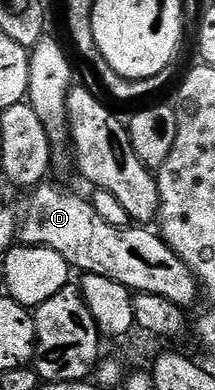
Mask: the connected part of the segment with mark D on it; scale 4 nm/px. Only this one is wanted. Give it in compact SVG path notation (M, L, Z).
M45 182L29 191L24 200L24 213L18 216L18 236L23 243L42 246L62 254L73 269L80 268L81 273L93 272L102 274L102 278L114 278L114 282L122 282L122 286L131 288L133 293L149 292L161 296L178 305L182 310L198 300L198 281L196 275L189 270L186 262L174 254L174 250L155 231L144 226L119 228L110 226L110 222L102 222L94 210L91 199L75 196L64 188L55 188L51 182Z

